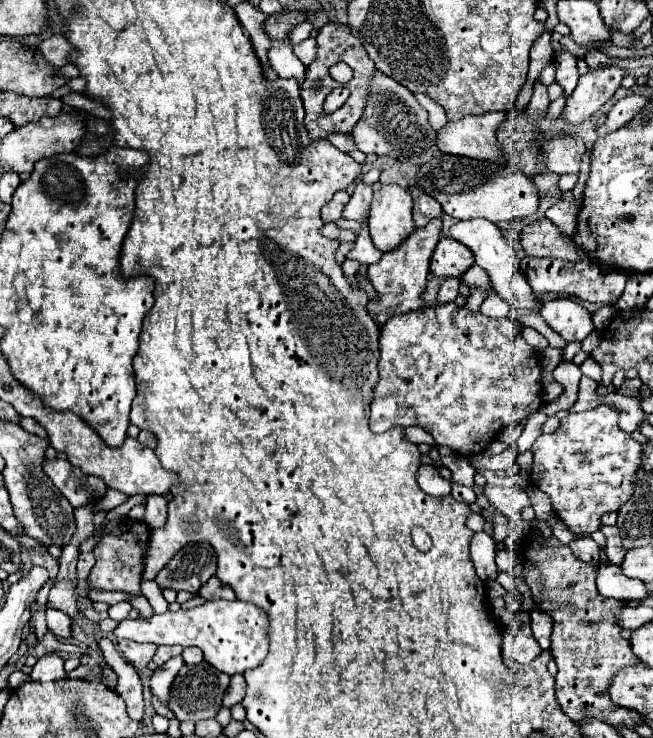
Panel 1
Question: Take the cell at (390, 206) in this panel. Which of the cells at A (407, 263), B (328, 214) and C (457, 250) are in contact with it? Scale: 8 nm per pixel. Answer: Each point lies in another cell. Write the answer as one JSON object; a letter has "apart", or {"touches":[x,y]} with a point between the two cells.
{"A":{"touches":[402,241]},"B":"apart","C":"apart"}

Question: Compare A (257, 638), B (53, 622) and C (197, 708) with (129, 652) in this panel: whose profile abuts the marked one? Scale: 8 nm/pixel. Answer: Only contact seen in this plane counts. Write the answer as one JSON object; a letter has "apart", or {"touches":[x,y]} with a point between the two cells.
{"A":{"touches":[139,641]},"B":"apart","C":"apart"}

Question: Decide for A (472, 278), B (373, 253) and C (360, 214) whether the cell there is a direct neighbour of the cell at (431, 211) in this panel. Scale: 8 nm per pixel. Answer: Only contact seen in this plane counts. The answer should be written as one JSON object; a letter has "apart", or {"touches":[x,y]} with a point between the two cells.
{"A":"apart","B":"apart","C":"apart"}

